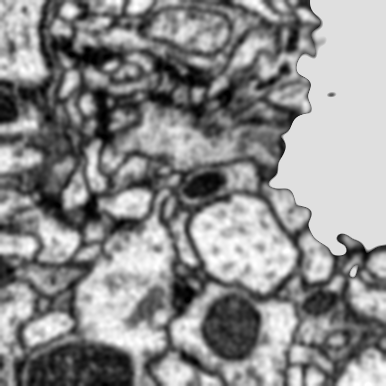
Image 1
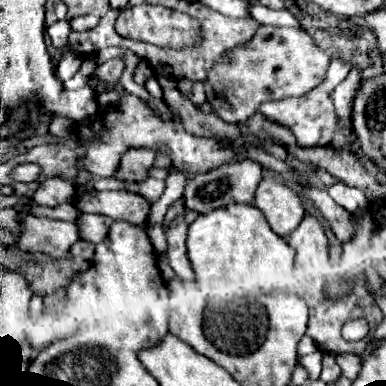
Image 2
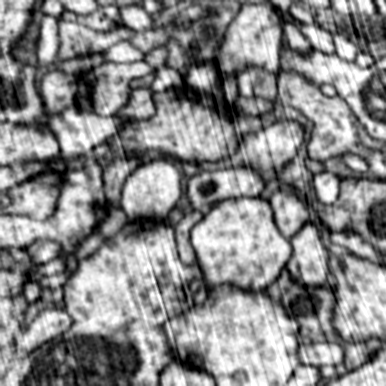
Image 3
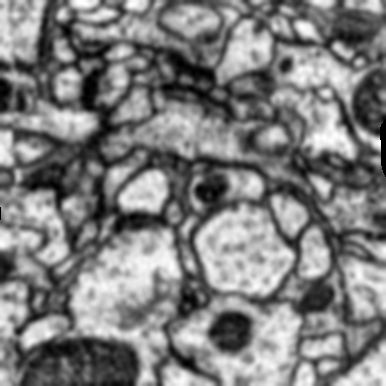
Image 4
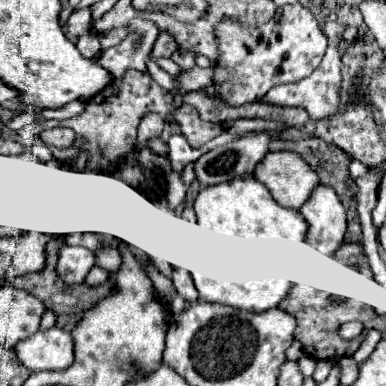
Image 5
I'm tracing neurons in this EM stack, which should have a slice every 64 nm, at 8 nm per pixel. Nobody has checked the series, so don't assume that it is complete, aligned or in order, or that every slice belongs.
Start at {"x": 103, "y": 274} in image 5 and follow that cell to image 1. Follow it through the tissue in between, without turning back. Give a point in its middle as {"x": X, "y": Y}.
{"x": 87, "y": 253}

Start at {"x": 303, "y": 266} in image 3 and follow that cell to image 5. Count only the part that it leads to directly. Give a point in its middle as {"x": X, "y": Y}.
{"x": 327, "y": 219}

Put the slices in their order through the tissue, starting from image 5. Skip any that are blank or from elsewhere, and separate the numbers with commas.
5, 2, 1, 4, 3

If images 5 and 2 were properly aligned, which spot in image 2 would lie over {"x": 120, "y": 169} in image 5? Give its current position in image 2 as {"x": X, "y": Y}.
{"x": 98, "y": 201}

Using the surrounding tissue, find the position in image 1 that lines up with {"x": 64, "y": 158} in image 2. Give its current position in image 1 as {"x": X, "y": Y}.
{"x": 81, "y": 164}

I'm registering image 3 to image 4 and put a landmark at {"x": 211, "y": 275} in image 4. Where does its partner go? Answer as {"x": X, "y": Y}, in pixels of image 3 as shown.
{"x": 209, "y": 265}

